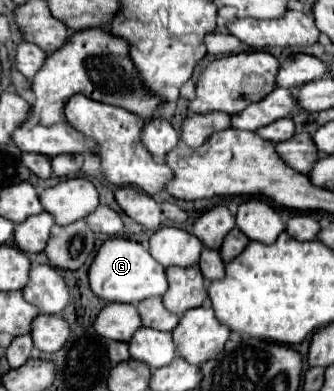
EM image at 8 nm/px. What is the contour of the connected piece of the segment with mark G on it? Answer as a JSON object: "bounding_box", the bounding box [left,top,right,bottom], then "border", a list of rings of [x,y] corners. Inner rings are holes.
{"bounding_box":[89,238,167,304],"border":[[[127,238],[107,240],[99,250],[89,268],[91,290],[105,302],[129,302],[137,304],[145,298],[163,296],[167,290],[165,268],[139,244]]]}

